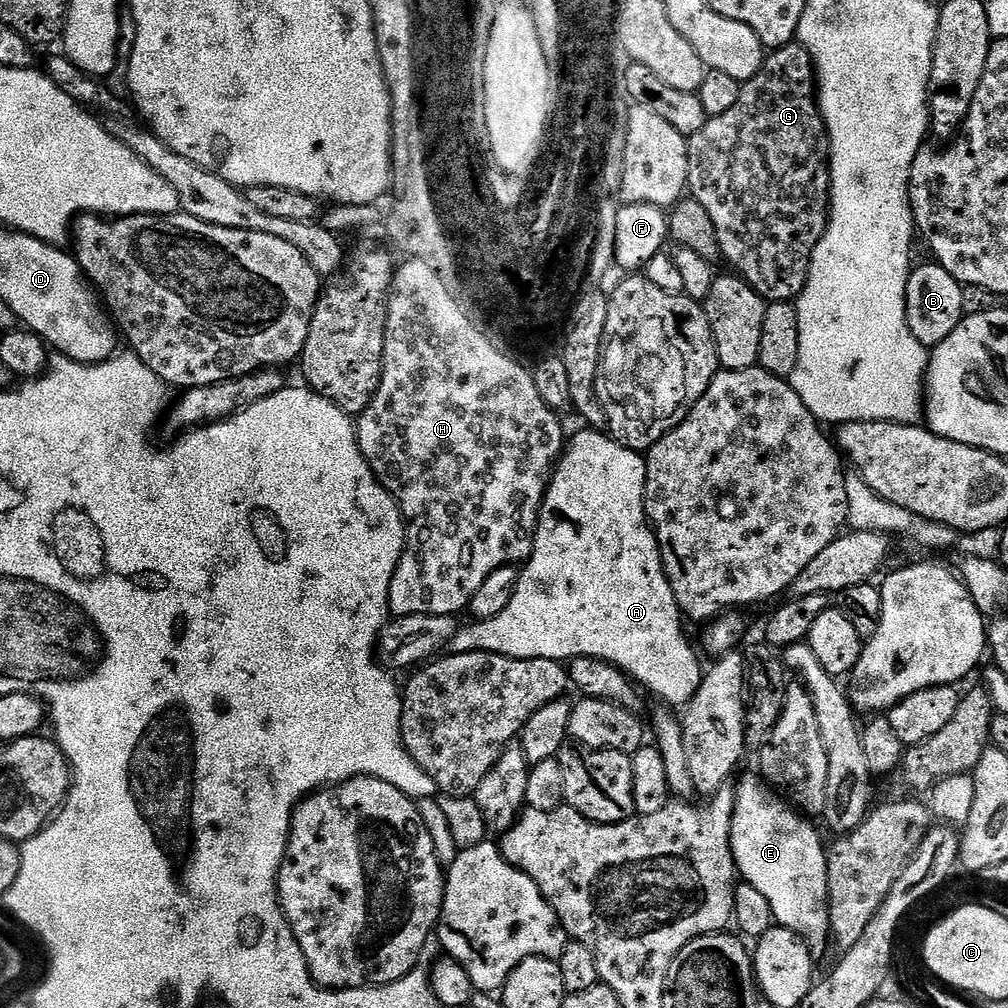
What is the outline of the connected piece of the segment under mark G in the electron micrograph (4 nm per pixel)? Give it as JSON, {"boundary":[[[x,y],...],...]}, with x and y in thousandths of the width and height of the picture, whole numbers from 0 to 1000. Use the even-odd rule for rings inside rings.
{"boundary":[[[787,42],[775,48],[763,51],[758,57],[756,65],[748,77],[737,80],[734,84],[732,101],[720,109],[720,113],[712,113],[698,122],[683,139],[683,185],[682,189],[687,197],[700,206],[701,212],[711,230],[712,244],[715,255],[726,261],[725,269],[734,277],[739,278],[744,285],[762,300],[786,300],[793,295],[794,290],[802,279],[802,269],[808,248],[821,227],[823,213],[823,144],[821,128],[817,126],[817,117],[812,106],[812,80],[810,64],[801,48],[793,42]]]}

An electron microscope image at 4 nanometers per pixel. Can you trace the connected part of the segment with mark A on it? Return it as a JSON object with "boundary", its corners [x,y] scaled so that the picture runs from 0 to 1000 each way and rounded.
{"boundary":[[[580,427],[571,434],[563,438],[562,443],[549,467],[548,477],[544,480],[544,488],[540,492],[540,501],[536,504],[536,519],[532,522],[532,534],[528,538],[528,551],[515,564],[516,572],[512,578],[510,593],[506,593],[506,601],[498,605],[485,615],[467,617],[461,621],[453,622],[450,630],[444,634],[443,646],[449,651],[462,649],[463,647],[489,647],[495,651],[505,651],[511,655],[555,655],[566,657],[572,651],[584,651],[605,657],[611,663],[622,667],[624,672],[636,684],[644,683],[649,689],[663,700],[682,699],[688,688],[694,683],[696,674],[696,662],[690,652],[688,644],[683,640],[679,632],[679,623],[675,620],[677,608],[675,599],[669,593],[665,577],[659,568],[659,563],[655,557],[655,544],[651,540],[651,530],[647,527],[639,511],[639,483],[641,482],[641,456],[632,445],[622,444],[607,436],[606,432],[598,428]]]}

